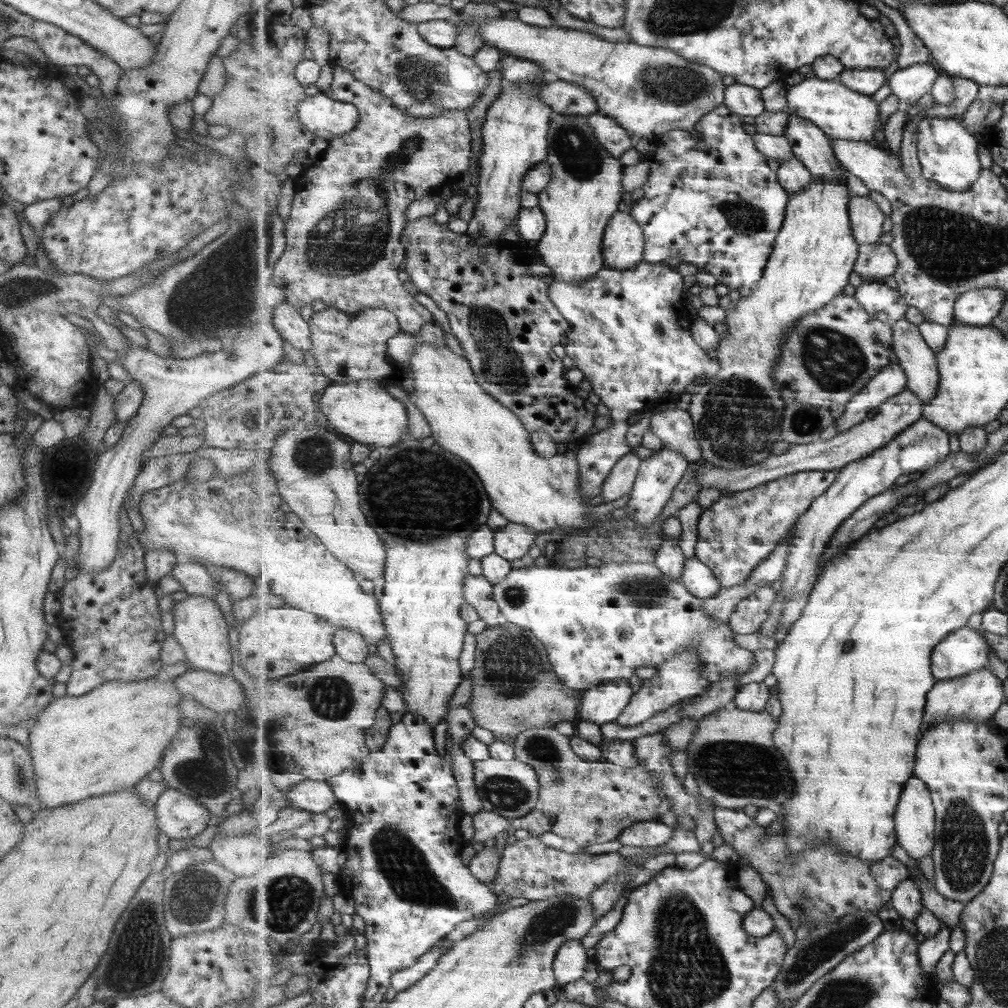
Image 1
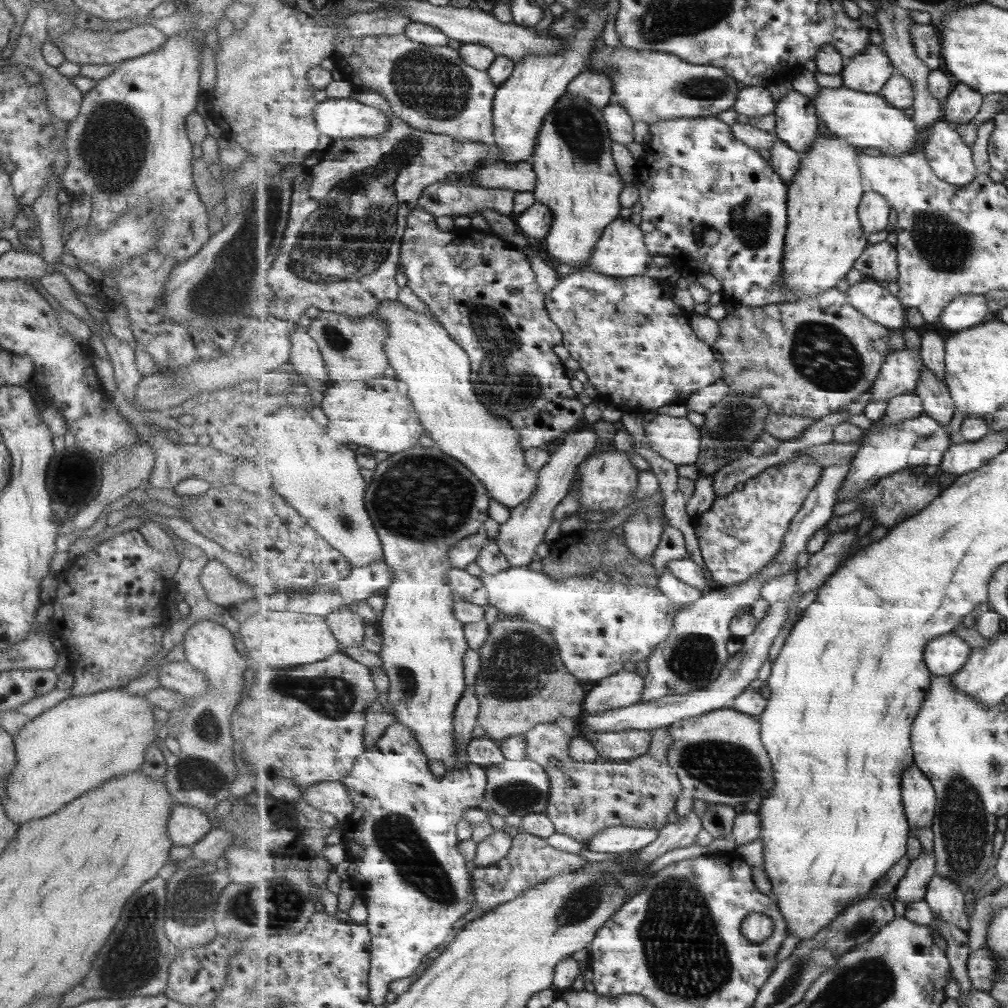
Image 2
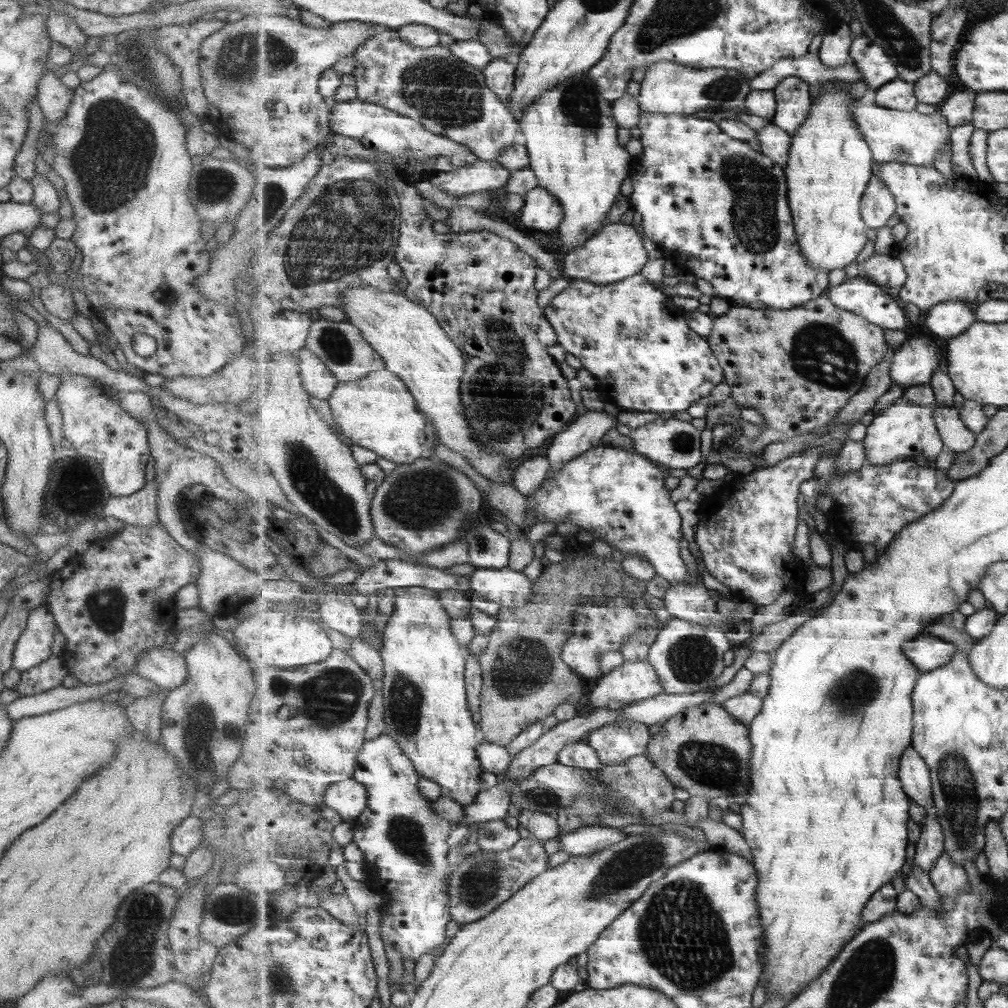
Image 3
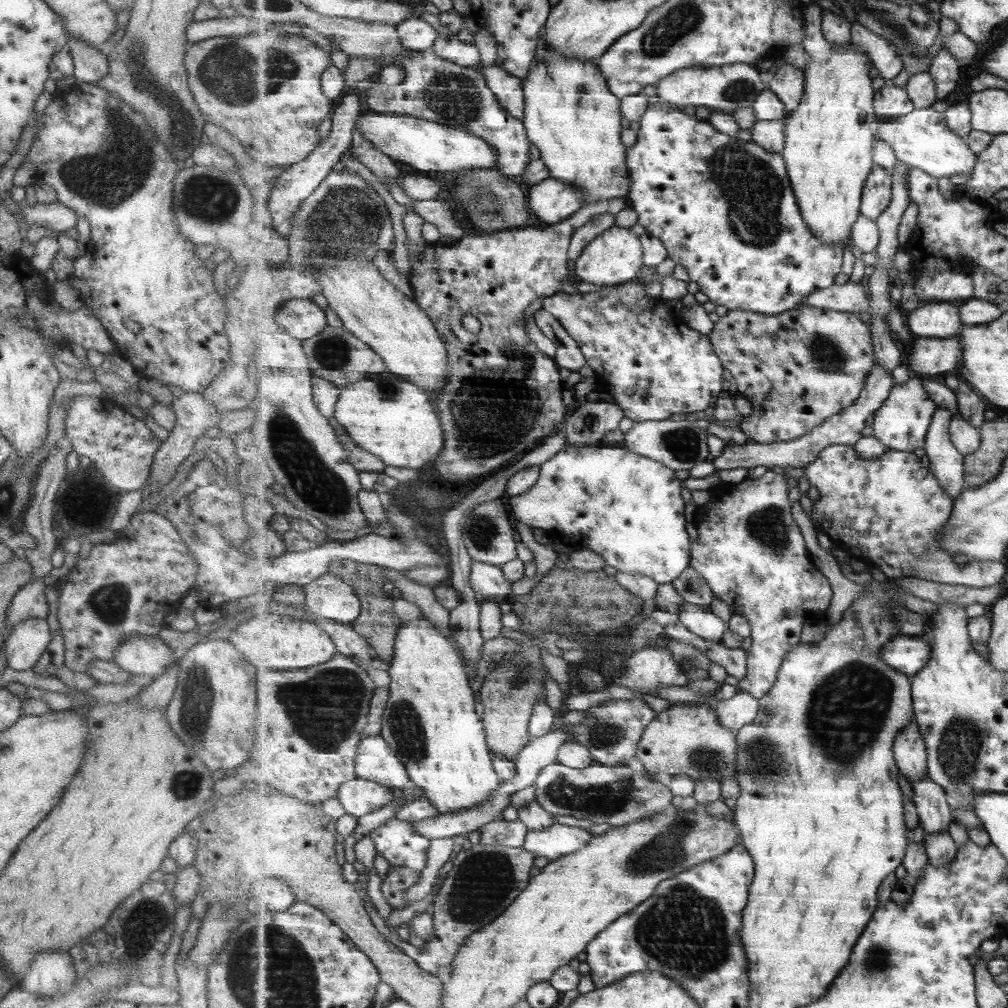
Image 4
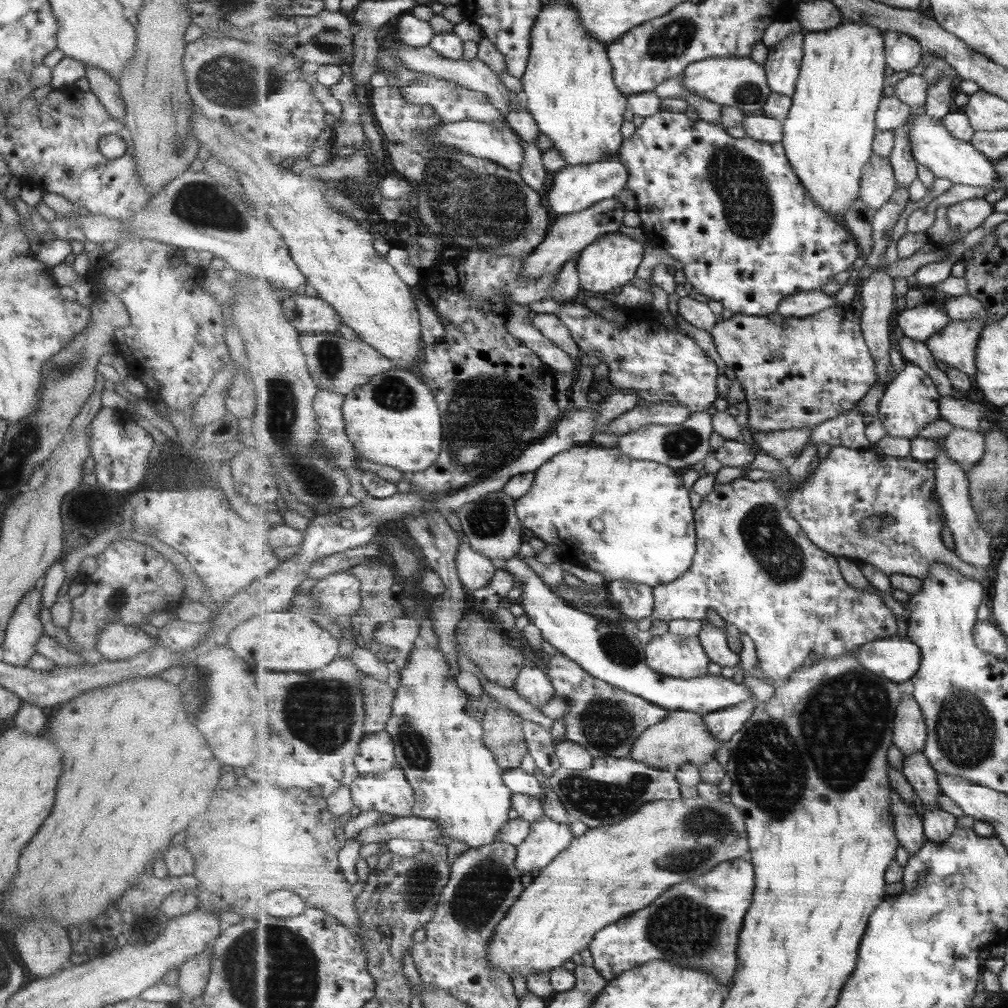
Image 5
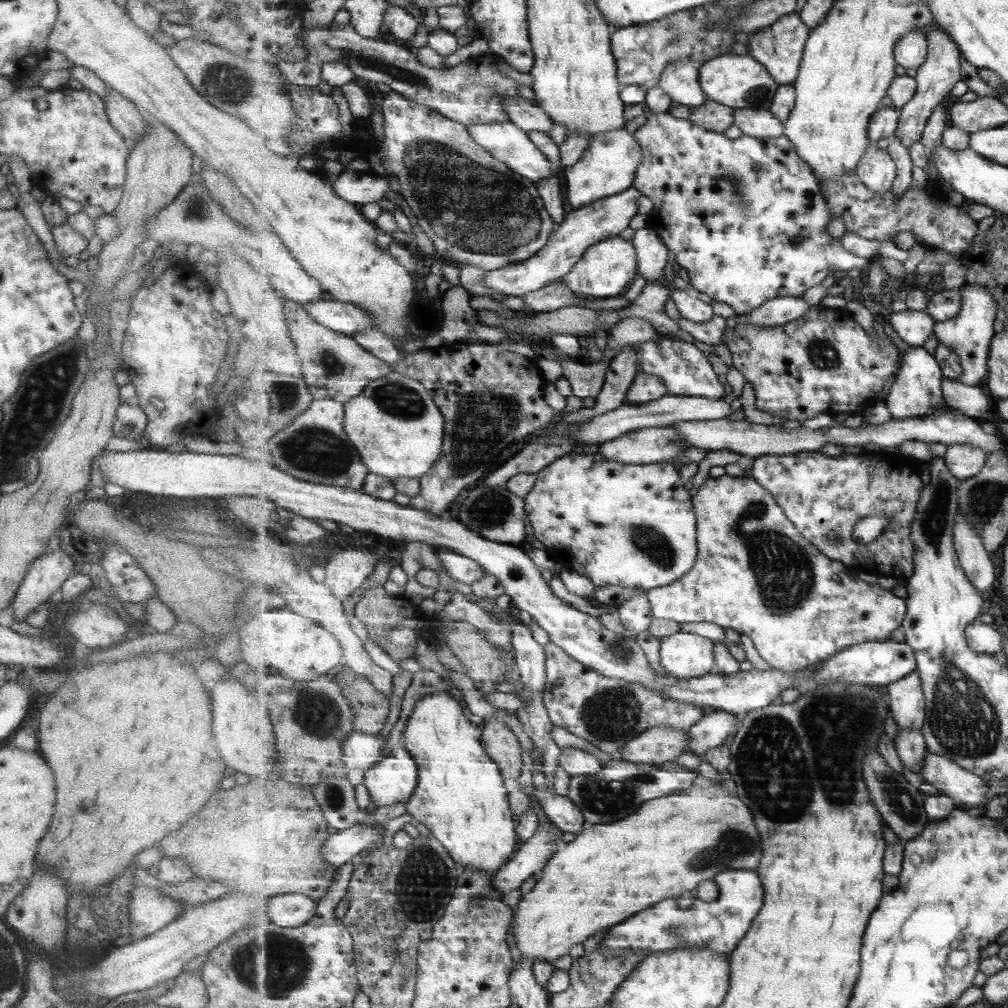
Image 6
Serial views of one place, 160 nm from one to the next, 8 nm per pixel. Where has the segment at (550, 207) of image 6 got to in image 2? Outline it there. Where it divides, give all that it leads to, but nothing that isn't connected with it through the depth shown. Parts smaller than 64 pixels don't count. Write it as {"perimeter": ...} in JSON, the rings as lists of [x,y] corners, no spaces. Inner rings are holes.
{"perimeter":[[[339,33],[334,38],[333,62],[344,78],[353,85],[380,94],[389,102],[394,116],[407,122],[415,130],[445,134],[455,140],[469,140],[487,145],[495,145],[495,104],[498,86],[489,71],[471,66],[460,55],[460,50],[451,46],[429,46],[415,42],[405,33],[400,35],[382,34],[354,37]]]}

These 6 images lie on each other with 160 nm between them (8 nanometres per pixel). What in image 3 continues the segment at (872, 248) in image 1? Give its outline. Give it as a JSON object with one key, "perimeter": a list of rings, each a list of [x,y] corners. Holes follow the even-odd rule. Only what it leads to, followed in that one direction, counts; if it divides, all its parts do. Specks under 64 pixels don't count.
{"perimeter":[[[893,252],[873,254],[859,265],[869,280],[885,288],[902,288],[908,277],[904,262]]]}

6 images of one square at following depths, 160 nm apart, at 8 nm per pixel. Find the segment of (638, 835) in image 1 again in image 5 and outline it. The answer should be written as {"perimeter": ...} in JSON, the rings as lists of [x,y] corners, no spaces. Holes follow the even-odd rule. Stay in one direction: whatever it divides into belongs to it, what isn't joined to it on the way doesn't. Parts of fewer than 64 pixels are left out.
{"perimeter":[[[544,816],[541,820],[532,823],[529,836],[523,844],[518,846],[517,870],[523,874],[535,875],[538,871],[546,868],[561,852],[567,850],[576,839],[569,824],[557,823],[555,820]]]}

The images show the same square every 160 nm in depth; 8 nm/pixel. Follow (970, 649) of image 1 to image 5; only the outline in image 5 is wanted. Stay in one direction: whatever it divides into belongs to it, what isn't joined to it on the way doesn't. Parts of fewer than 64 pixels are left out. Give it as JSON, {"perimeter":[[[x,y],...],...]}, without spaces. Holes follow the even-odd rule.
{"perimeter":[[[905,637],[880,639],[856,651],[857,662],[893,682],[907,682],[921,668],[921,648]]]}

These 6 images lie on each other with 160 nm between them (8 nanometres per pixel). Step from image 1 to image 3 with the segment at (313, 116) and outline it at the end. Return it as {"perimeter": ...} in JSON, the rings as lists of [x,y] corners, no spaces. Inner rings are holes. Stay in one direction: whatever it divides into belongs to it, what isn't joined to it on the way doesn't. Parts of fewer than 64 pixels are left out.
{"perimeter":[[[361,99],[336,103],[332,108],[330,124],[332,133],[361,141],[367,149],[394,154],[394,158],[396,154],[407,153],[433,173],[451,173],[475,161],[475,154],[472,154],[469,148],[447,137],[433,134],[425,129],[421,122],[396,111],[389,111],[377,103],[363,102]]]}

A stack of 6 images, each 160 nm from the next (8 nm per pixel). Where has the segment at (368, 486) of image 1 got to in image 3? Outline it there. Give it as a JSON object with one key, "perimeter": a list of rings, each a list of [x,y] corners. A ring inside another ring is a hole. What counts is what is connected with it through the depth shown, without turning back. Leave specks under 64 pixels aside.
{"perimeter":[[[431,455],[399,465],[397,470],[386,474],[373,494],[372,517],[376,534],[398,548],[402,552],[400,558],[420,558],[426,552],[439,550],[462,538],[459,534],[463,526],[475,520],[485,506],[482,492],[467,474],[429,458]],[[411,586],[396,590],[395,612],[390,617],[383,638],[383,650],[380,650],[384,663],[383,688],[386,706],[385,735],[400,742],[401,748],[412,758],[420,775],[438,782],[445,788],[445,795],[463,803],[463,806],[475,804],[480,790],[480,774],[485,771],[477,756],[477,734],[480,726],[473,722],[469,710],[466,685],[467,652],[459,644],[458,638],[451,632],[451,618],[445,610],[439,593],[427,588]]]}

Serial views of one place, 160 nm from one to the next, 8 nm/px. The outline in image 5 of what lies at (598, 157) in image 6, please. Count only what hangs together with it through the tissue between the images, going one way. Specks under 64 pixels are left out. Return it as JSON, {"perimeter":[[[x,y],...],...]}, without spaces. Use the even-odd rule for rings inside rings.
{"perimeter":[[[610,156],[605,161],[593,165],[579,165],[579,167],[566,167],[551,177],[551,184],[543,196],[549,211],[558,217],[561,215],[583,212],[598,202],[614,198],[629,184],[629,171],[621,163],[618,156]]]}

